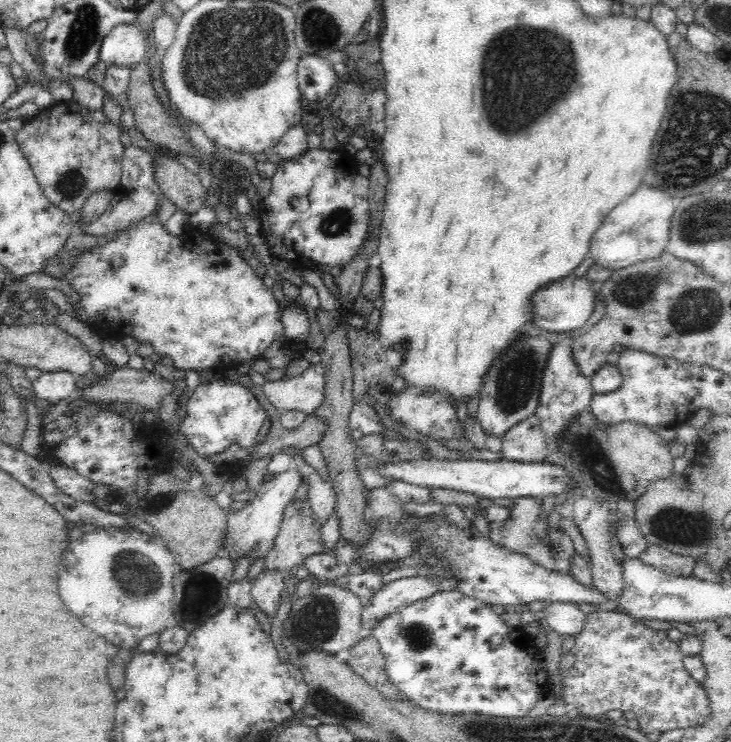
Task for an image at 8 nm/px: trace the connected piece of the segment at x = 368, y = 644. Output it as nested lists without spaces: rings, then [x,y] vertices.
[[[370,634],[358,640],[349,650],[346,661],[354,672],[376,690],[394,701],[407,701],[405,694],[398,690],[385,673],[385,658],[379,642]]]

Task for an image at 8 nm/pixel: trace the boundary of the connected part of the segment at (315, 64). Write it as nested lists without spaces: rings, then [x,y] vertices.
[[[302,55],[297,66],[299,89],[306,100],[324,100],[335,90],[336,73],[327,58]]]

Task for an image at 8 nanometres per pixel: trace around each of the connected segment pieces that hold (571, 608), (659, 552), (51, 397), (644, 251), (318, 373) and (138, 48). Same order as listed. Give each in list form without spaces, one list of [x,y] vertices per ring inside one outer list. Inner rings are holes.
[[[549,603],[547,610],[542,615],[553,633],[561,638],[577,636],[585,626],[586,615],[578,609],[576,604]]]
[[[650,543],[637,556],[637,559],[646,565],[652,565],[654,568],[664,572],[685,577],[691,576],[692,568],[694,568],[697,562],[694,557],[676,554],[671,550]]]
[[[69,372],[42,373],[31,385],[35,396],[50,405],[70,399],[75,392],[74,375]]]
[[[646,184],[642,188],[635,190],[626,200],[620,202],[610,214],[604,218],[602,226],[596,230],[594,238],[592,238],[590,248],[590,258],[604,268],[613,271],[632,266],[636,262],[646,262],[661,258],[665,254],[665,249],[669,241],[670,221],[673,217],[675,203],[677,199],[673,198],[666,192],[654,190],[654,188],[646,188]]]
[[[310,363],[296,378],[266,381],[261,387],[278,411],[302,411],[310,415],[322,402],[324,383],[324,367],[321,363]]]
[[[122,24],[104,38],[100,60],[108,66],[133,69],[152,51],[148,48],[149,35],[138,26]]]

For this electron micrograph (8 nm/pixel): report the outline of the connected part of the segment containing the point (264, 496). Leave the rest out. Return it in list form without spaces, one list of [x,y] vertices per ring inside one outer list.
[[[295,466],[287,472],[277,476],[275,480],[262,484],[255,497],[248,505],[235,512],[227,512],[227,521],[221,536],[221,550],[219,556],[224,556],[238,566],[242,558],[249,558],[250,564],[254,560],[264,560],[280,534],[280,526],[284,521],[285,511],[294,498],[296,489],[302,483],[302,476]]]

